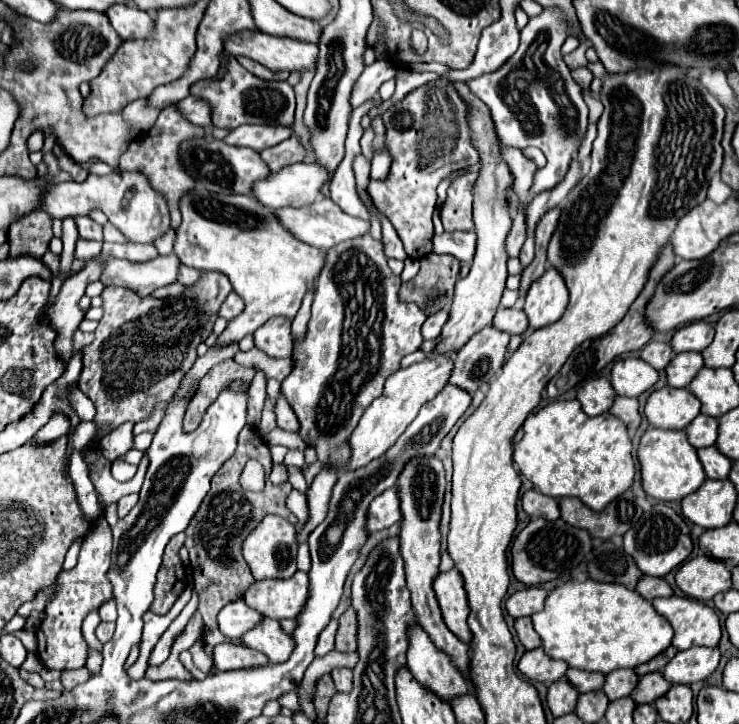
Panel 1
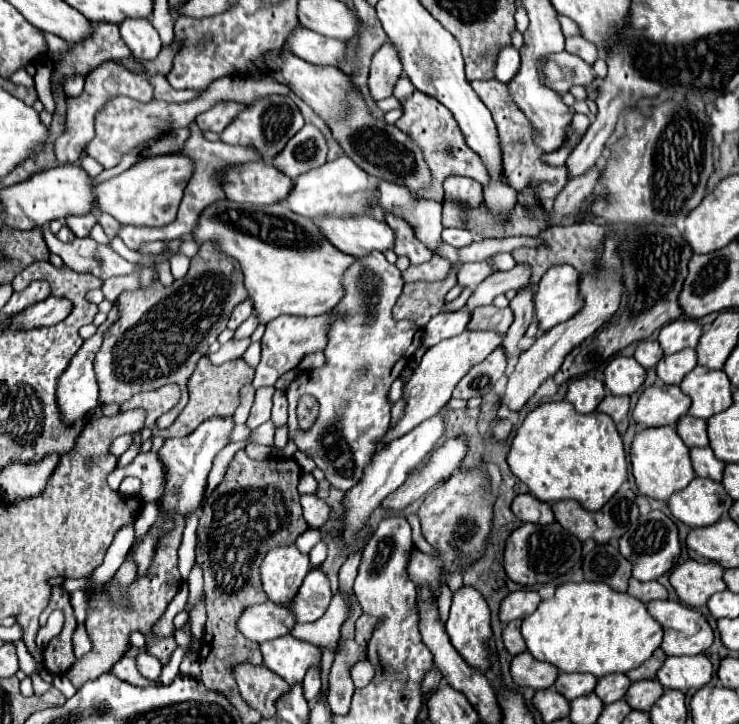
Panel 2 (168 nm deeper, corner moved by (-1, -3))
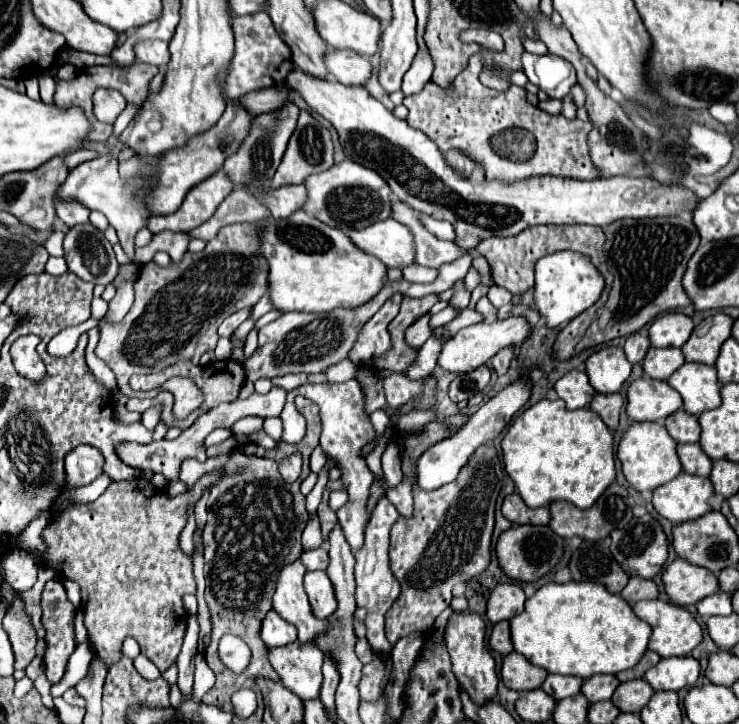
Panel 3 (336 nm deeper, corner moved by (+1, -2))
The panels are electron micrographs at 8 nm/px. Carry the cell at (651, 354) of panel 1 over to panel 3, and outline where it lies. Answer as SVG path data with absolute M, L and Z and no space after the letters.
M635 332L625 340L623 350L625 350L625 356L631 364L639 364L641 358L645 356L645 350L649 350L649 346L651 346L649 338L643 332Z

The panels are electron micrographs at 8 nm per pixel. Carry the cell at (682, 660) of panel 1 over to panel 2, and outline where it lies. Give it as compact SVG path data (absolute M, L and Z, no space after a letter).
M707 655L669 657L659 669L659 683L665 689L701 689L713 677L713 665Z

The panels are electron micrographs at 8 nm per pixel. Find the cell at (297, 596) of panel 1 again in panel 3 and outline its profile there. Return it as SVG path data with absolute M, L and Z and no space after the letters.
M307 572L305 574L305 590L317 618L329 618L337 610L337 598L333 590L333 582L325 572Z

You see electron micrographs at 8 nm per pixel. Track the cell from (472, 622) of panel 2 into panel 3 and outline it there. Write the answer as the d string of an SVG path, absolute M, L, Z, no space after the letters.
M453 612L449 618L449 624L445 628L445 642L447 642L447 650L451 654L453 674L459 680L461 690L465 690L469 694L469 698L479 706L495 700L499 678L495 672L495 660L485 646L485 622L479 618L479 614Z

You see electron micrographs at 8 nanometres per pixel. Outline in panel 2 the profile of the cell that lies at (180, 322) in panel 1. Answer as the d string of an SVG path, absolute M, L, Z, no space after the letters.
M199 247L199 253L191 259L189 273L171 287L163 287L155 281L147 291L123 291L115 301L119 319L105 331L95 357L99 407L111 403L121 405L135 393L177 383L181 387L179 403L157 419L159 429L169 427L187 405L187 381L197 361L227 327L231 309L245 297L247 291L243 287L239 263L235 263L235 259L225 259L225 255L211 251L211 247Z

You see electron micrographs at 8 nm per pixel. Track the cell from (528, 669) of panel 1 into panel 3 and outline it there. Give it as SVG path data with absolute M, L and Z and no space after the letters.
M511 652L503 658L501 680L511 690L517 690L517 692L535 690L543 684L545 678L547 678L545 670L541 670L539 666L533 666L531 662L525 662L525 658L521 658L521 654L517 652Z

